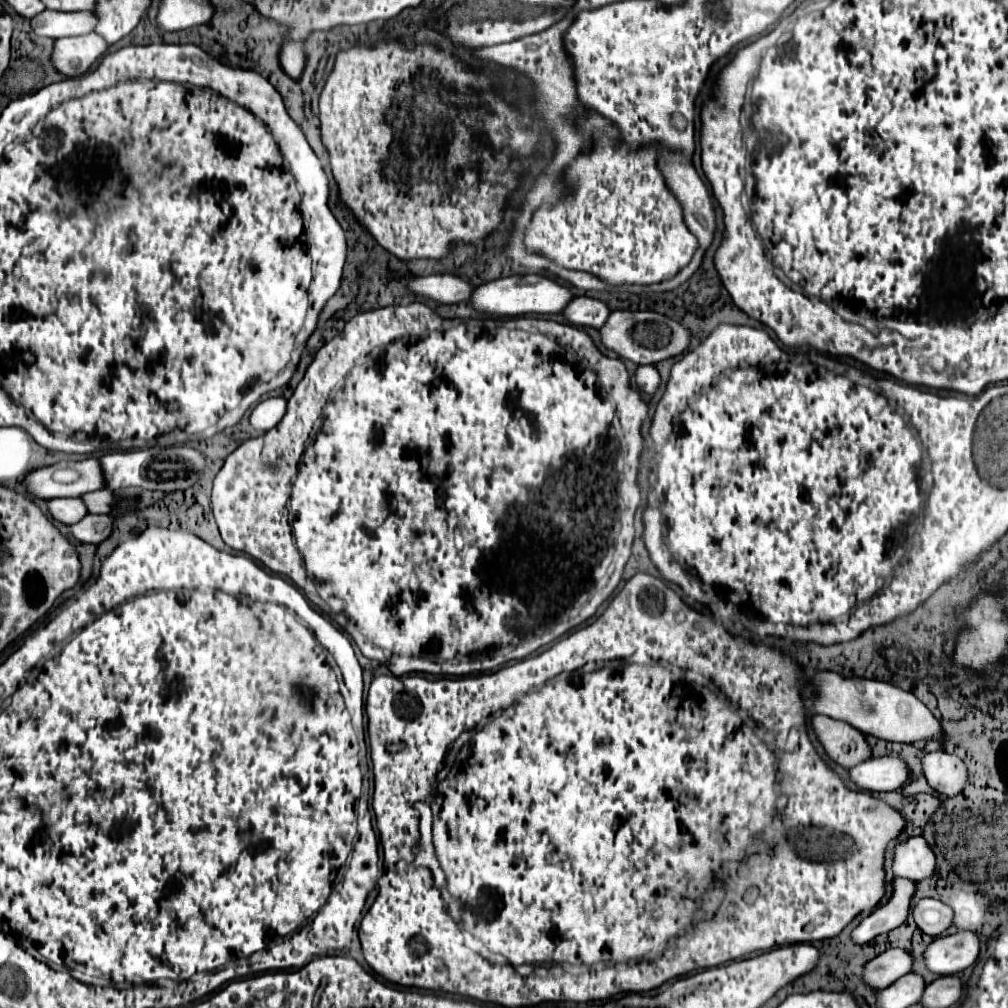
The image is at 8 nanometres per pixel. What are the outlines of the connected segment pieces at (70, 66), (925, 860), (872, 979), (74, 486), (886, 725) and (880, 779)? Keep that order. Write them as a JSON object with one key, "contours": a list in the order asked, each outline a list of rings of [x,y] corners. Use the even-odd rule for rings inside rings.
{"contours":[[[[91,32],[85,36],[59,38],[53,50],[53,66],[65,76],[81,76],[85,74],[105,52],[109,44],[103,36]]],[[[923,836],[909,838],[907,842],[901,842],[895,848],[893,872],[895,876],[903,876],[919,882],[933,876],[935,862],[937,862],[935,852],[931,850],[931,846]]],[[[901,948],[887,950],[865,966],[863,980],[869,982],[869,986],[873,986],[873,988],[883,990],[883,988],[891,986],[897,978],[905,976],[907,972],[913,972],[913,962],[915,962],[915,958]]],[[[99,458],[81,462],[59,462],[27,474],[27,492],[37,498],[75,498],[103,490],[103,468]]],[[[821,672],[815,676],[817,698],[813,710],[835,720],[849,722],[857,730],[863,730],[869,736],[913,744],[919,740],[937,740],[945,742],[945,732],[941,722],[931,714],[931,710],[915,698],[915,694],[901,690],[889,682],[867,680],[867,678],[843,678],[835,672]]],[[[883,756],[861,762],[855,768],[849,768],[849,776],[861,790],[869,792],[891,792],[901,790],[909,780],[909,766],[903,758]]]]}

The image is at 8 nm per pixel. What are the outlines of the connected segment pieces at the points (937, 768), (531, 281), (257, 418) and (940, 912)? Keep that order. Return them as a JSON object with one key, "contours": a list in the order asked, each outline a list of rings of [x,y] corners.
{"contours":[[[[937,750],[933,754],[925,754],[923,758],[925,776],[931,788],[935,788],[941,796],[957,796],[963,792],[969,774],[963,760],[955,754]]],[[[525,274],[525,276],[509,276],[483,284],[475,288],[469,302],[479,312],[499,314],[499,316],[523,316],[523,314],[557,314],[565,310],[565,306],[571,300],[573,300],[571,290],[557,284],[555,280],[539,274]]],[[[267,398],[263,400],[251,414],[251,424],[253,428],[267,432],[271,430],[287,412],[287,400],[285,398]]],[[[935,898],[919,900],[919,904],[913,910],[913,916],[917,926],[933,938],[941,936],[953,924],[953,910]]]]}

